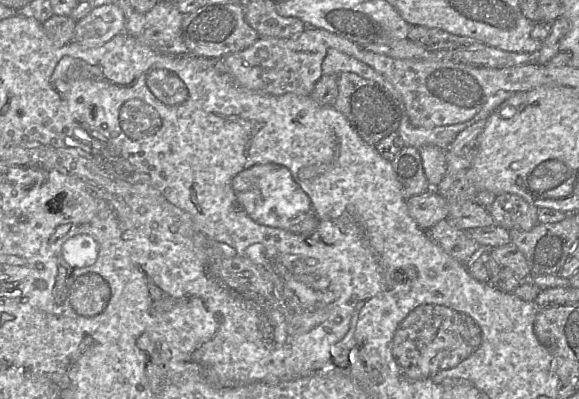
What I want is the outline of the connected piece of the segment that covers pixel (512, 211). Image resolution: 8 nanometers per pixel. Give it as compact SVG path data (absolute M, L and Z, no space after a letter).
M500 194L496 196L489 212L496 226L510 231L517 229L529 231L538 222L538 207L516 194Z

